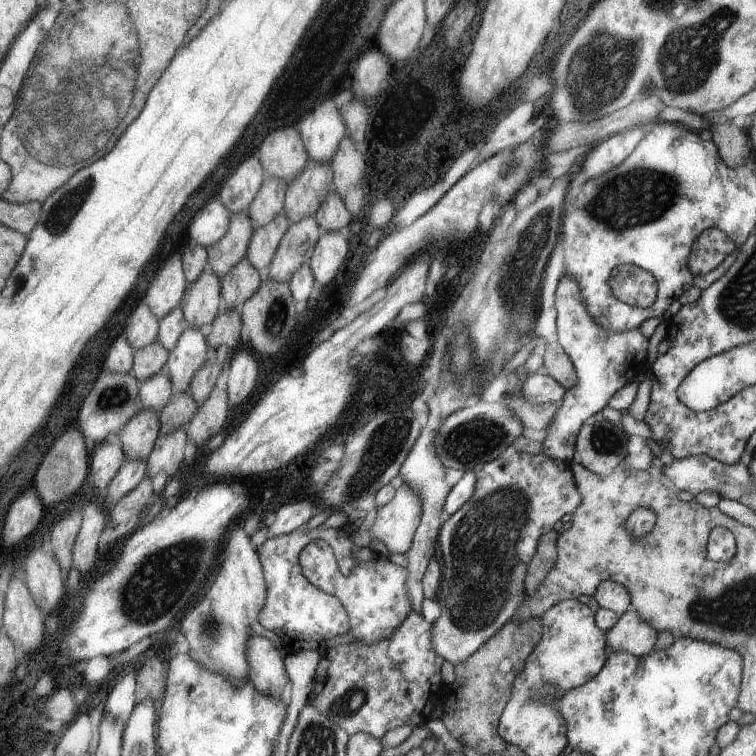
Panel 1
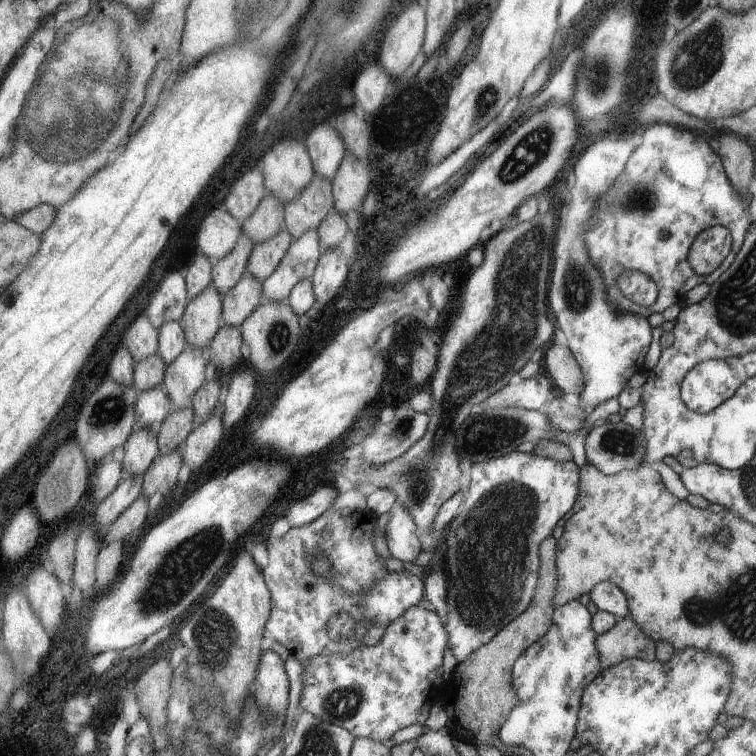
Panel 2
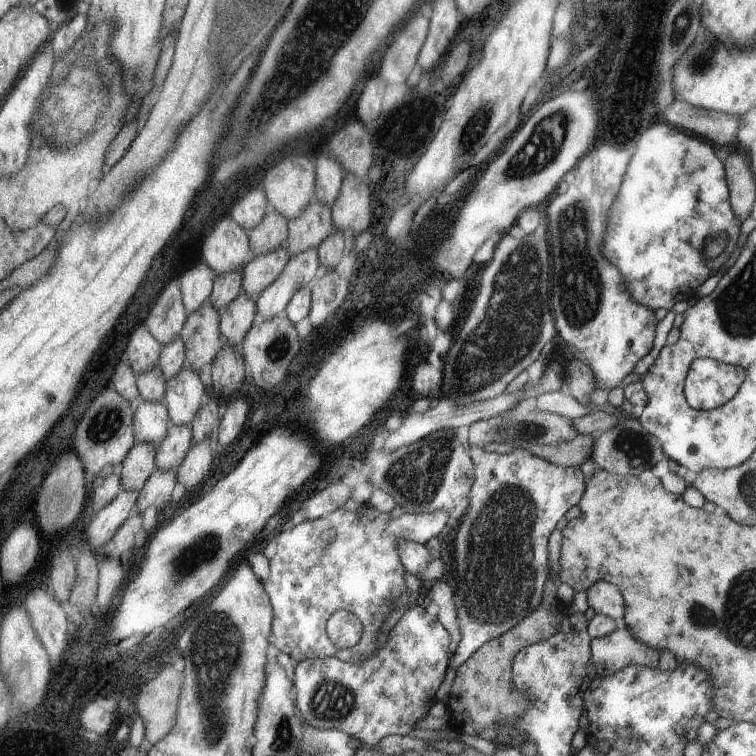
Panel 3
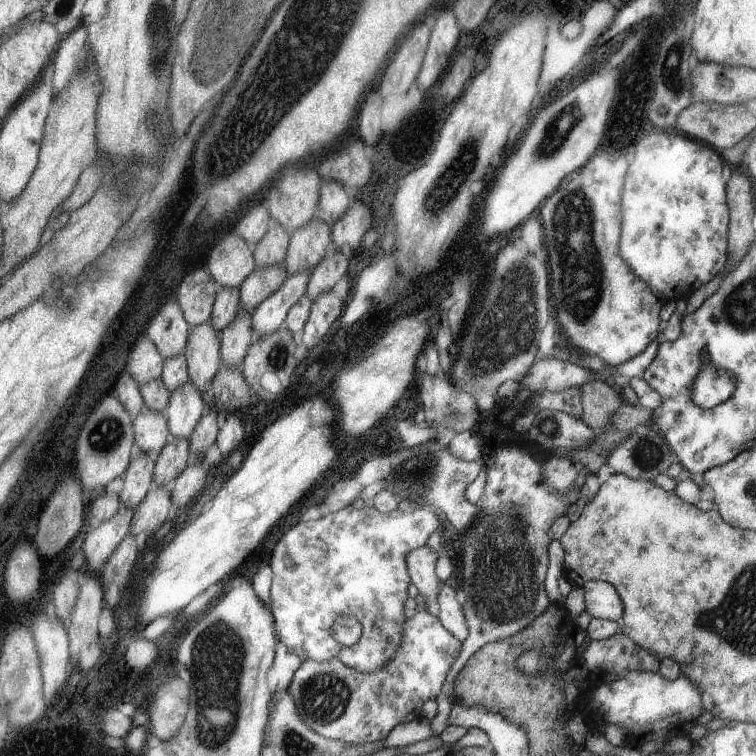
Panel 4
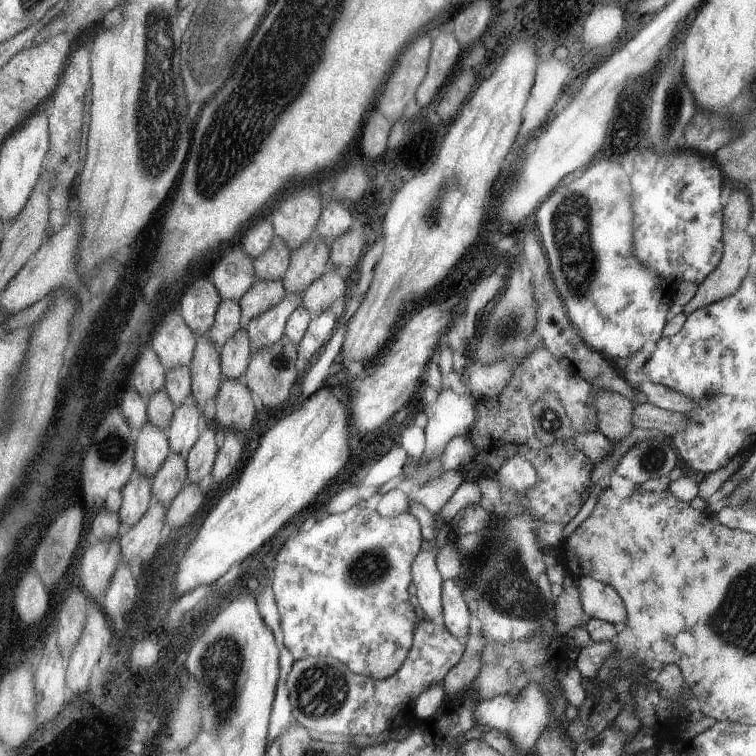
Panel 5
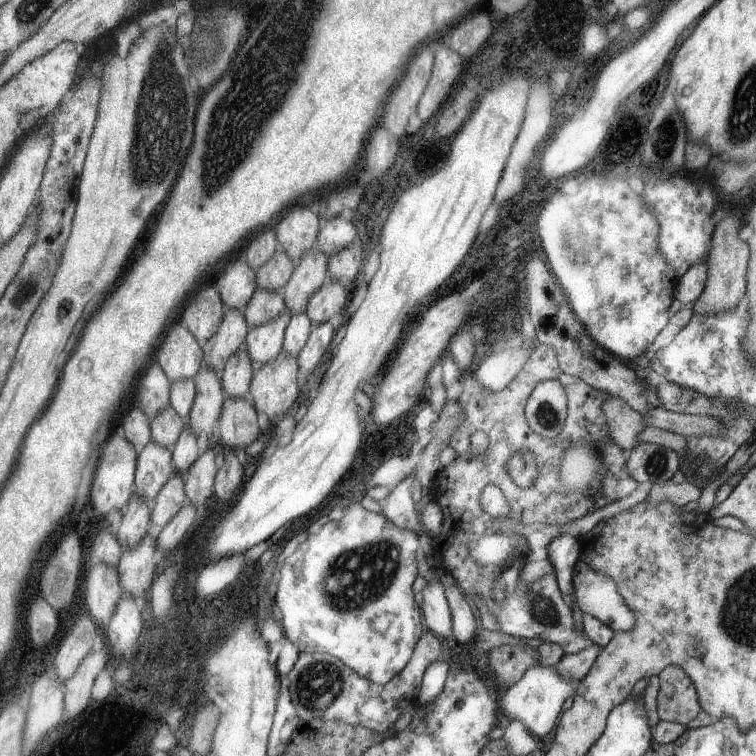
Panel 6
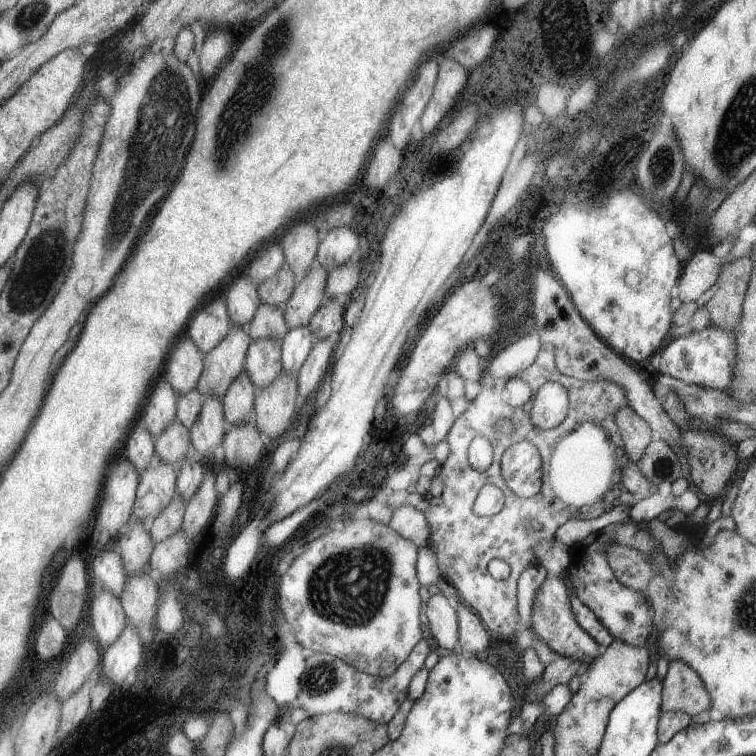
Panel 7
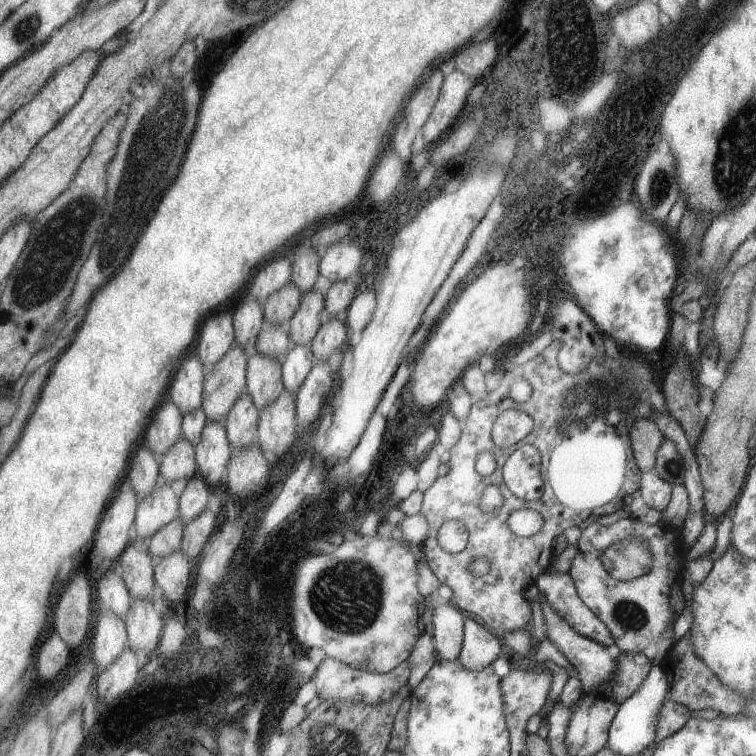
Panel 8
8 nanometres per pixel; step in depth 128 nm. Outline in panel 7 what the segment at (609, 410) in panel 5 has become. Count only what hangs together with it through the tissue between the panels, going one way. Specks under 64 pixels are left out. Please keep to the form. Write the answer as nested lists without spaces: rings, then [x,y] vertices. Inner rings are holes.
[[[630,405],[628,408],[618,410],[616,424],[620,430],[628,460],[634,463],[642,462],[645,448],[653,441],[650,425],[638,416]]]

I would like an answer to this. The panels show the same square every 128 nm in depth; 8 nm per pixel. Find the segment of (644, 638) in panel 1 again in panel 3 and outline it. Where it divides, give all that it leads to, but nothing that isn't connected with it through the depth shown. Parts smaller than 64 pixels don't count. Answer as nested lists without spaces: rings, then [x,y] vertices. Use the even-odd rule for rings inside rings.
[[[626,627],[592,642],[592,661],[598,677],[614,676],[630,665],[660,667],[660,658],[658,649],[642,644]]]

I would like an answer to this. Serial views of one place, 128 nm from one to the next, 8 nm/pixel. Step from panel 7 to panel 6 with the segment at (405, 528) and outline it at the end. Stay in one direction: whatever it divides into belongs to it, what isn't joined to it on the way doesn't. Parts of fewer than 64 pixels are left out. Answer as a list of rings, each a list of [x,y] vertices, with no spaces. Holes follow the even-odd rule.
[[[406,483],[396,486],[381,503],[381,514],[395,526],[418,531],[420,534],[423,531],[421,516],[416,514],[416,504],[411,495]]]

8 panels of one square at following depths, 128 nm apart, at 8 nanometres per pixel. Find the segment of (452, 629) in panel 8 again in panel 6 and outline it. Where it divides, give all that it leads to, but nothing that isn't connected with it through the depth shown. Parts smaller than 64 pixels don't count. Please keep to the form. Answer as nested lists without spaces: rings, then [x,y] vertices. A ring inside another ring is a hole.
[[[439,580],[427,582],[421,595],[423,596],[422,612],[425,613],[427,630],[442,639],[452,636],[451,611]]]

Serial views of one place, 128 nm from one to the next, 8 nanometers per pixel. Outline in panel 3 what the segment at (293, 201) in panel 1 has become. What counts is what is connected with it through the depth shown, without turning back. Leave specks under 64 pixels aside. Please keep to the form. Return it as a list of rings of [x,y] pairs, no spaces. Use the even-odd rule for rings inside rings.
[[[315,198],[296,220],[288,222],[289,238],[285,247],[290,252],[290,258],[292,254],[296,256],[300,252],[306,252],[308,248],[317,249],[335,231],[330,206],[316,202]]]

